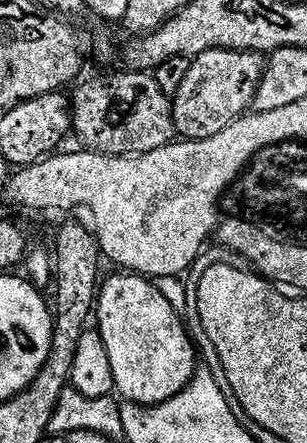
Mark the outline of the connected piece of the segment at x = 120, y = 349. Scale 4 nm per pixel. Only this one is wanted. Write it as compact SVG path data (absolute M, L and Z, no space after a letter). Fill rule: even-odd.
M125 274L122 280L116 280L113 276L109 292L101 292L105 295L105 308L99 304L95 308L96 323L105 320L105 331L100 336L105 344L107 358L110 359L116 395L121 395L120 399L130 404L155 405L167 402L185 389L187 380L181 377L181 368L194 367L193 344L172 302L153 284L156 283L152 279L136 274Z

